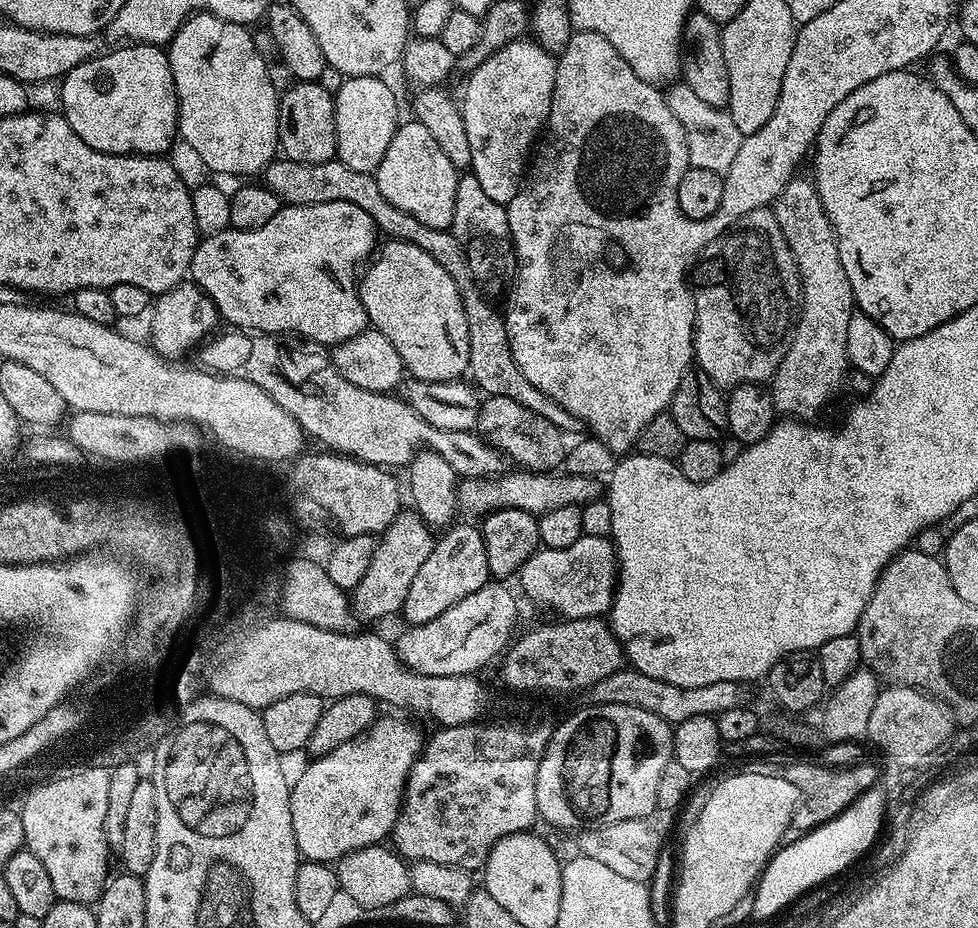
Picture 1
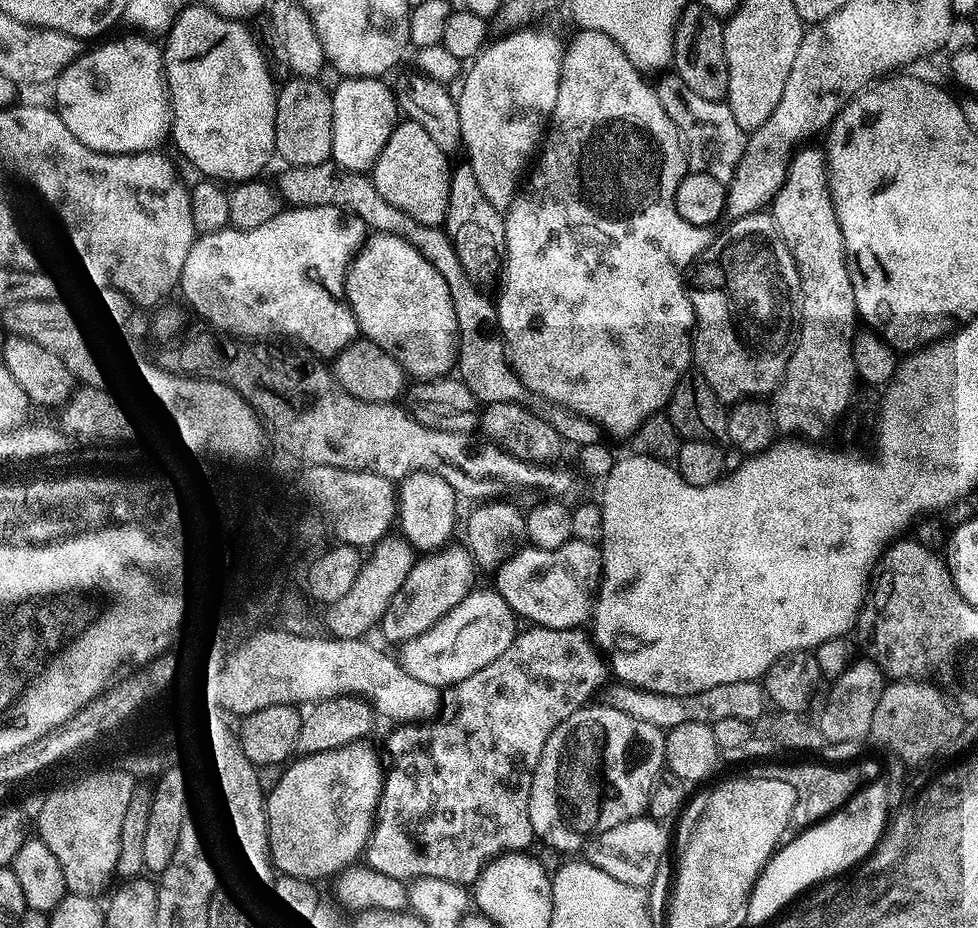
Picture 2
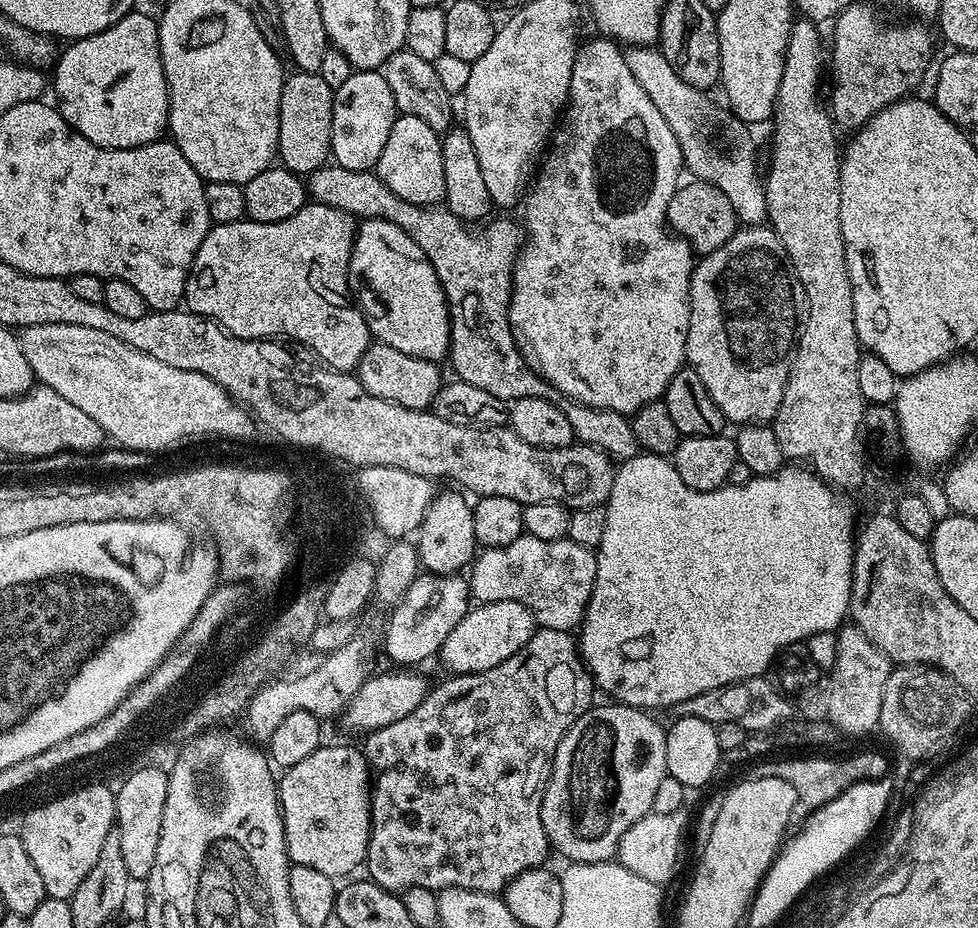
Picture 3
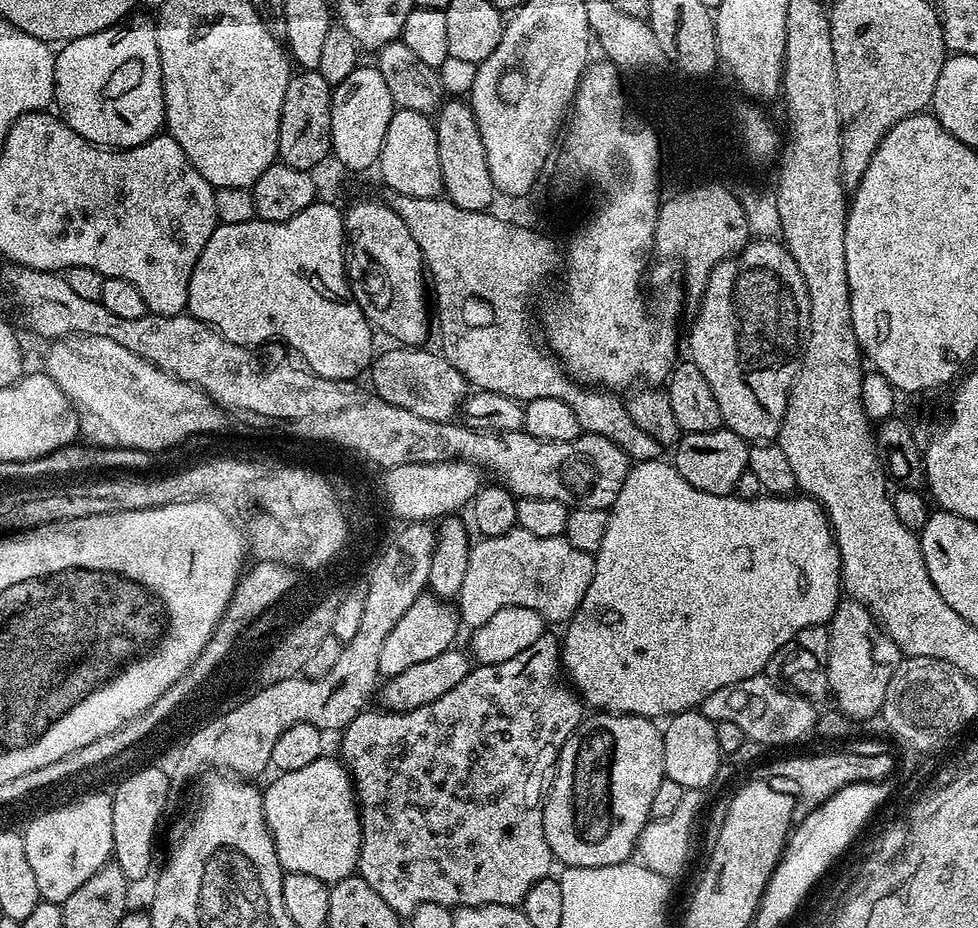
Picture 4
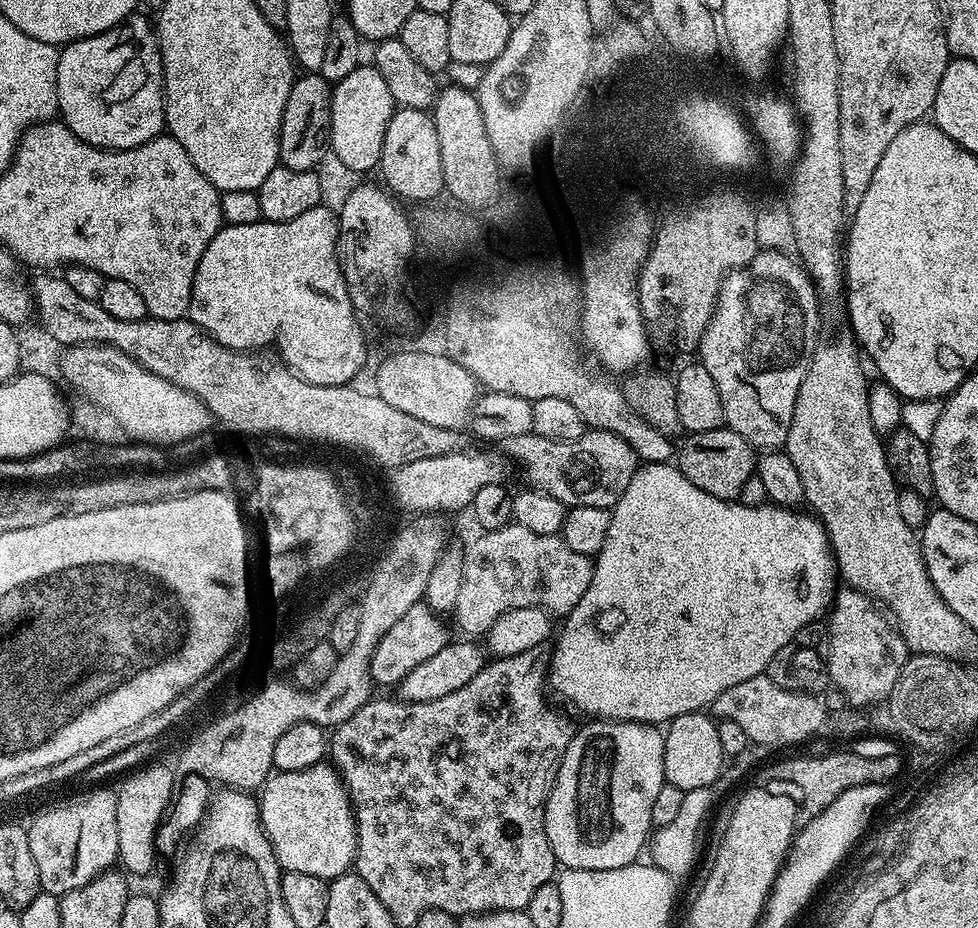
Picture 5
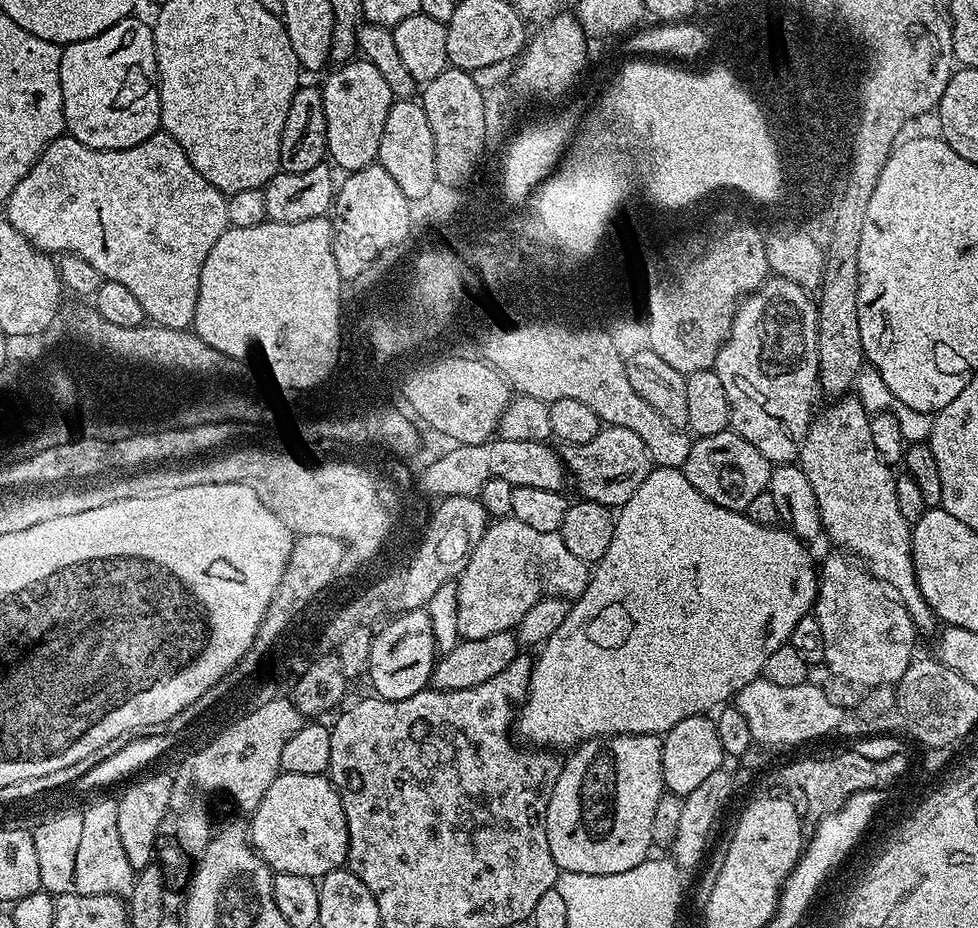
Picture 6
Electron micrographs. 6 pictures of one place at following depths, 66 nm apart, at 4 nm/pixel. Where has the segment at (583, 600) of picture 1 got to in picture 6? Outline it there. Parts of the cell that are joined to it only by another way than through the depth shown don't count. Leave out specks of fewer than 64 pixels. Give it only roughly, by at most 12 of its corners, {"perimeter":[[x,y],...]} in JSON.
{"perimeter":[[511,518],[479,533],[456,584],[466,640],[575,598],[589,565]]}

